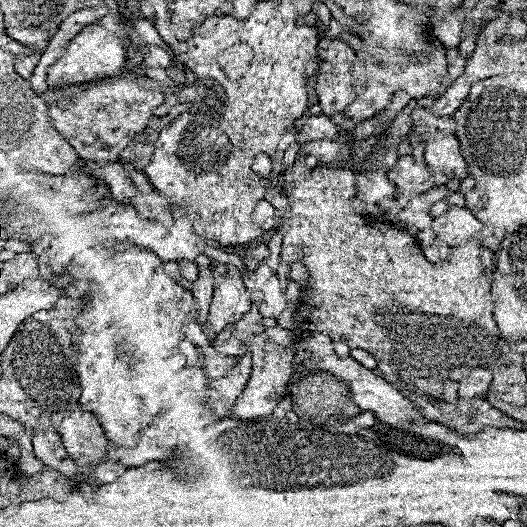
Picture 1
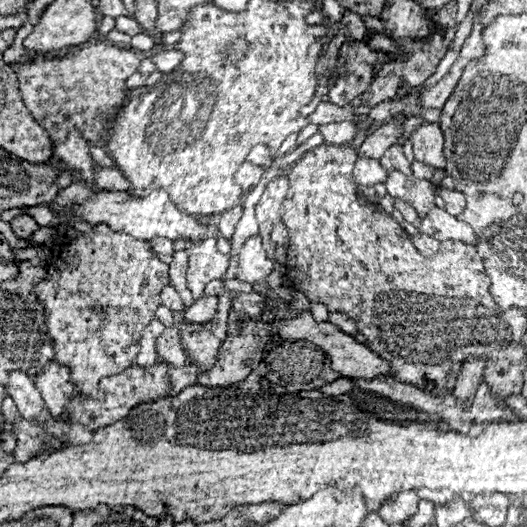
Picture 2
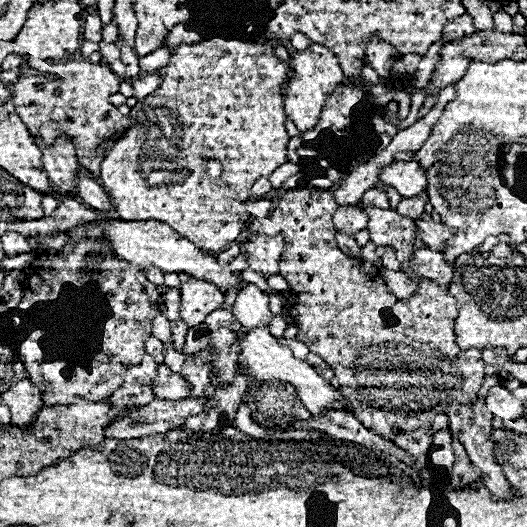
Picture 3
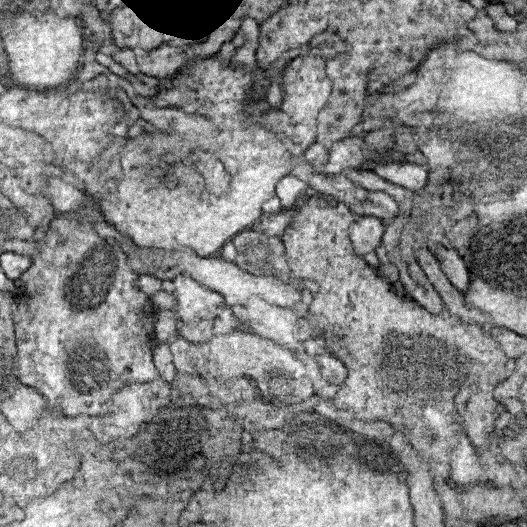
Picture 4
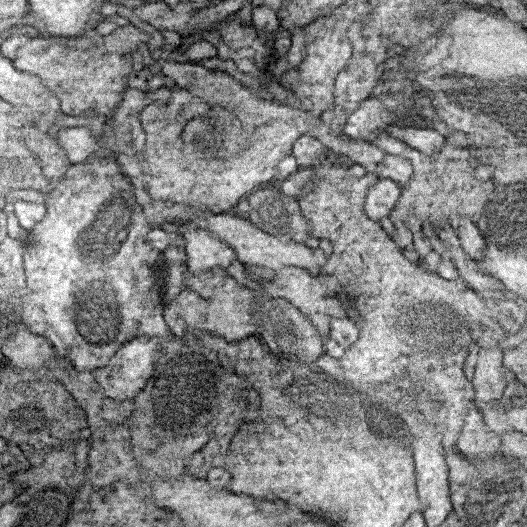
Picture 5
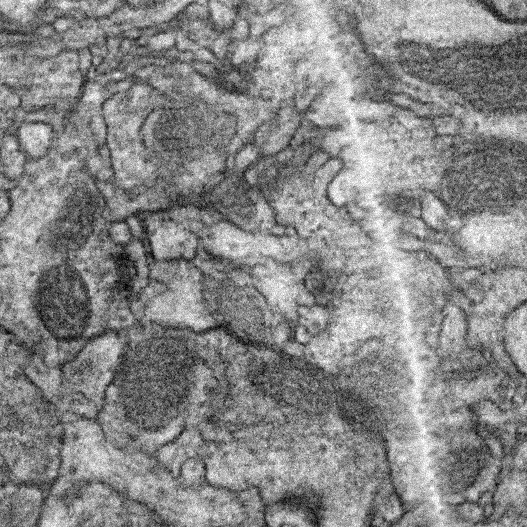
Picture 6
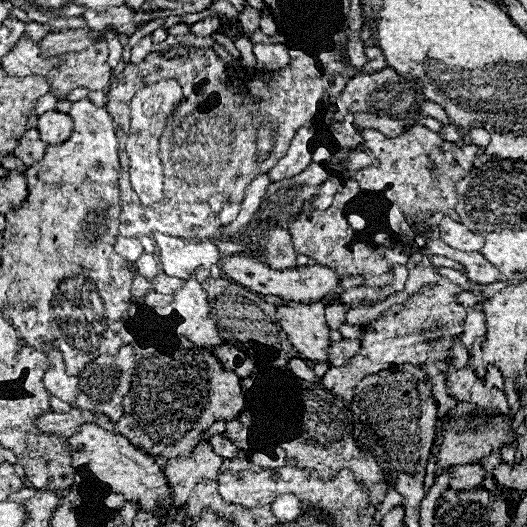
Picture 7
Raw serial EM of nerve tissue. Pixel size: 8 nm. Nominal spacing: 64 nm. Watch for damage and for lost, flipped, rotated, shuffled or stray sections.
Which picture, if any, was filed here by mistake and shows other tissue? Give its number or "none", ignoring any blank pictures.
none

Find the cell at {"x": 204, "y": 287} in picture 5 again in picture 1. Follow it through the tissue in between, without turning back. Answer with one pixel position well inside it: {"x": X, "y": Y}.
{"x": 233, "y": 348}

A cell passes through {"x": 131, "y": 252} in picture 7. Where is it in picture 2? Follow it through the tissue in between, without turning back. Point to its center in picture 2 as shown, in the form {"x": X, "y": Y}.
{"x": 166, "y": 247}

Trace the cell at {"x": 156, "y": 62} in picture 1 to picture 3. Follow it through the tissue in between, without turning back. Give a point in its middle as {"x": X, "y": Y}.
{"x": 110, "y": 51}

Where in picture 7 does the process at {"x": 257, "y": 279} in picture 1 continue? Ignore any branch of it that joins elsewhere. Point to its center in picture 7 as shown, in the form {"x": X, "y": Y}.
{"x": 303, "y": 322}

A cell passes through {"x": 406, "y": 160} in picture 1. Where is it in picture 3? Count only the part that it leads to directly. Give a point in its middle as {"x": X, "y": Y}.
{"x": 375, "y": 199}

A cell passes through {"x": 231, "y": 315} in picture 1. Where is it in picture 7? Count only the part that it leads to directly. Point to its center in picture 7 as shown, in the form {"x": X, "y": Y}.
{"x": 183, "y": 260}

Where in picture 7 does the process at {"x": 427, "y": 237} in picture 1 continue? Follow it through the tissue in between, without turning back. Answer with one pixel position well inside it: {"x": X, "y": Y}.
{"x": 456, "y": 234}

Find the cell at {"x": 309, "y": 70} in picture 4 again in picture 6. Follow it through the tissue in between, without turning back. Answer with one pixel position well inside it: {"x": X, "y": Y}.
{"x": 273, "y": 76}

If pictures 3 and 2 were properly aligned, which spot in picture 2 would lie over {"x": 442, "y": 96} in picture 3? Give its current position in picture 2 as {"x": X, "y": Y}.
{"x": 462, "y": 50}

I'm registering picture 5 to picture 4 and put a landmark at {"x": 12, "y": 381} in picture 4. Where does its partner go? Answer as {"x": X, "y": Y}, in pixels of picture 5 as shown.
{"x": 22, "y": 330}

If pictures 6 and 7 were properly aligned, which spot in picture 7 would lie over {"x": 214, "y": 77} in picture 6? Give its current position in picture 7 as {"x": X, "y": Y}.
{"x": 239, "y": 81}

